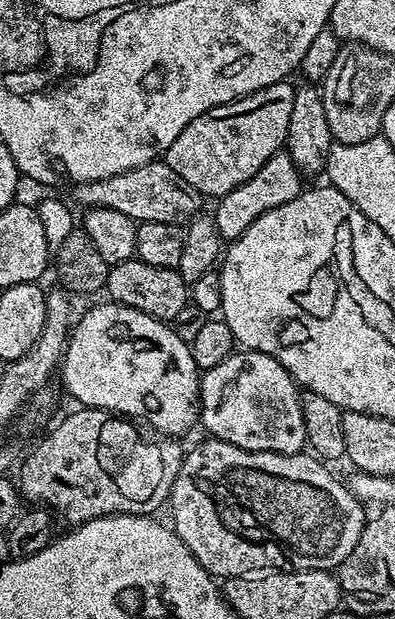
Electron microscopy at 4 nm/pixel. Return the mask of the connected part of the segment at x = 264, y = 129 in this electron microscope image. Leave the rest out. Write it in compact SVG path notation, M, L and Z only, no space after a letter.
M284 80L253 93L207 110L193 120L169 144L165 161L185 184L193 184L197 192L211 200L233 192L269 160L269 156L284 149L289 132L289 115L293 112L296 87Z

